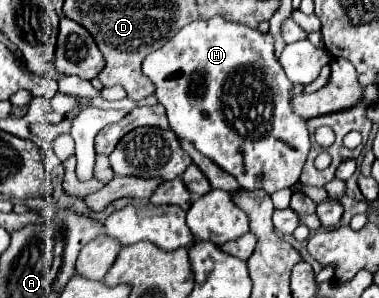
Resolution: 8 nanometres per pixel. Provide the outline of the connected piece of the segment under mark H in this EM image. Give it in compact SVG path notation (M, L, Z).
M215 16L211 20L195 20L187 26L183 26L165 46L161 46L159 50L151 52L145 60L143 60L143 74L153 82L155 86L155 98L157 102L165 108L167 120L169 120L169 128L175 132L175 136L179 140L187 140L193 144L193 148L207 156L209 160L213 160L221 170L225 170L227 174L235 176L237 182L245 188L245 190L265 190L267 194L273 194L277 190L283 188L293 188L299 182L299 174L303 170L303 164L307 160L307 154L311 150L311 142L309 142L309 130L305 128L305 118L297 116L291 108L291 98L293 98L293 82L287 80L277 56L275 56L275 46L273 46L273 38L269 34L261 34L257 28L249 28L237 22L229 22L221 16Z

